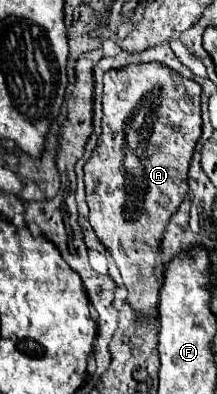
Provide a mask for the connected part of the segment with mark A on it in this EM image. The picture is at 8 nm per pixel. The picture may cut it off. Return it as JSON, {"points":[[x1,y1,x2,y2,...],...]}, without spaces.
{"points":[[159,62,129,64,119,70,109,70,105,74,103,86,103,132,95,150,91,152,91,158,85,162,85,190,91,210,89,222,121,270,123,284,129,292,129,304,135,310,151,316,161,286,153,276,157,258,161,254,161,236,165,232,167,220,177,212,181,200,185,198,189,162,195,150,195,142,201,136,199,96,201,86,197,82,183,78,167,66,159,66]]}

